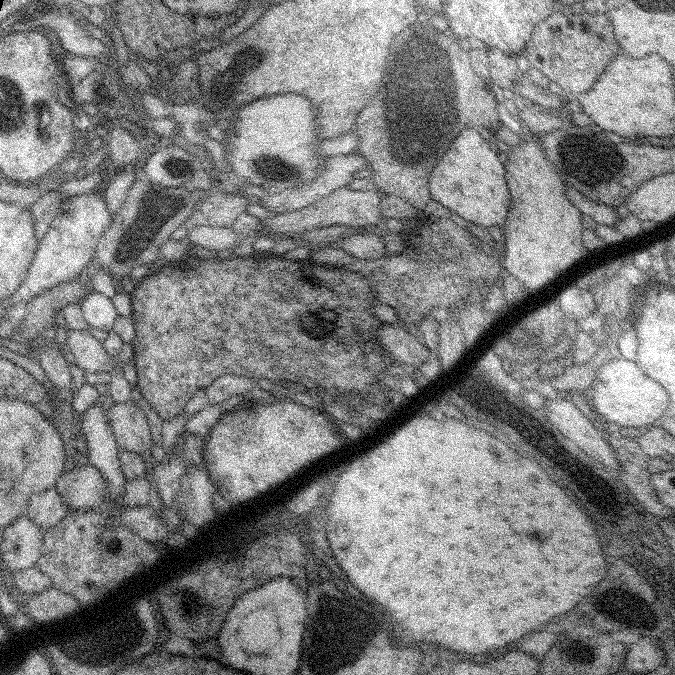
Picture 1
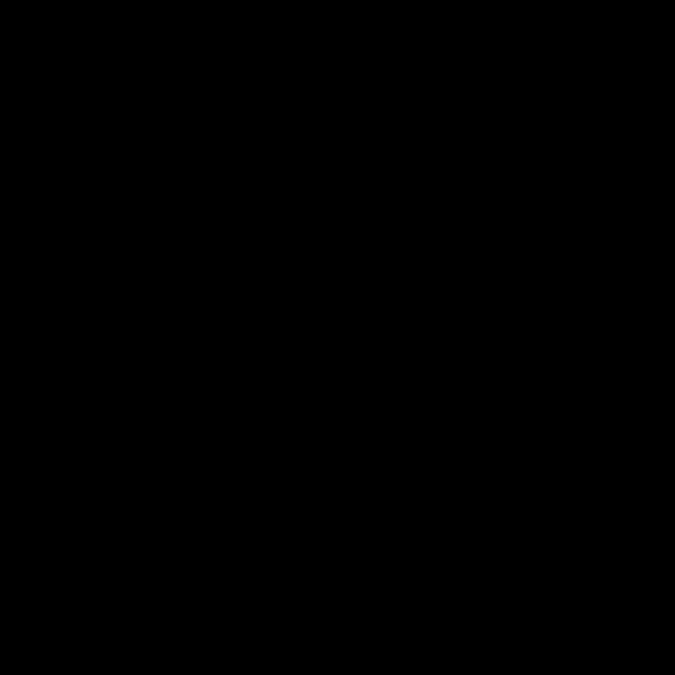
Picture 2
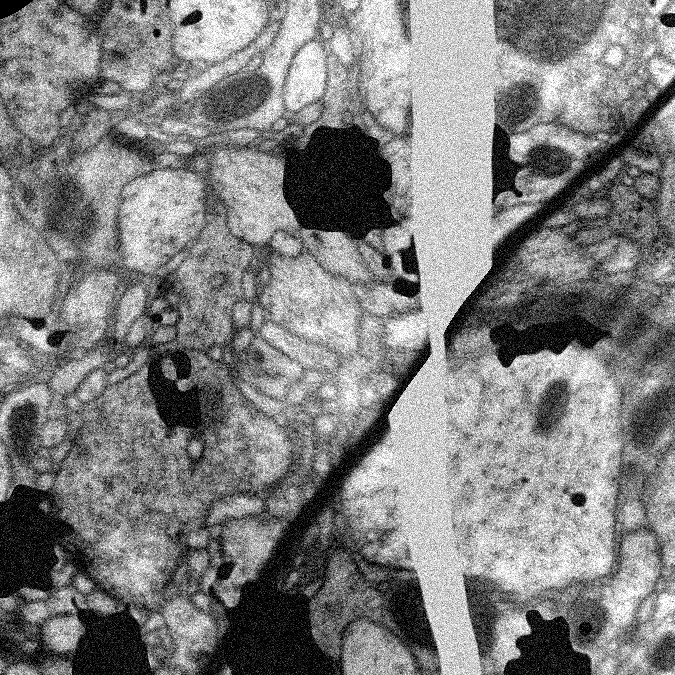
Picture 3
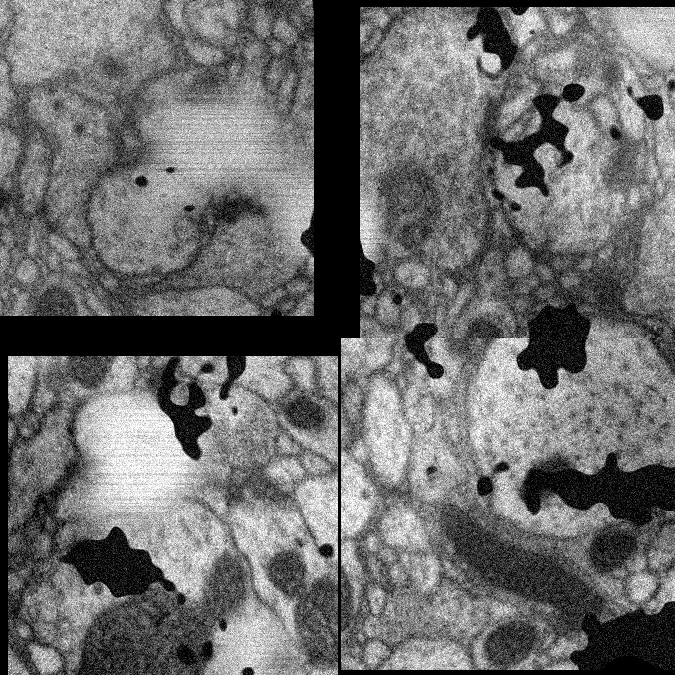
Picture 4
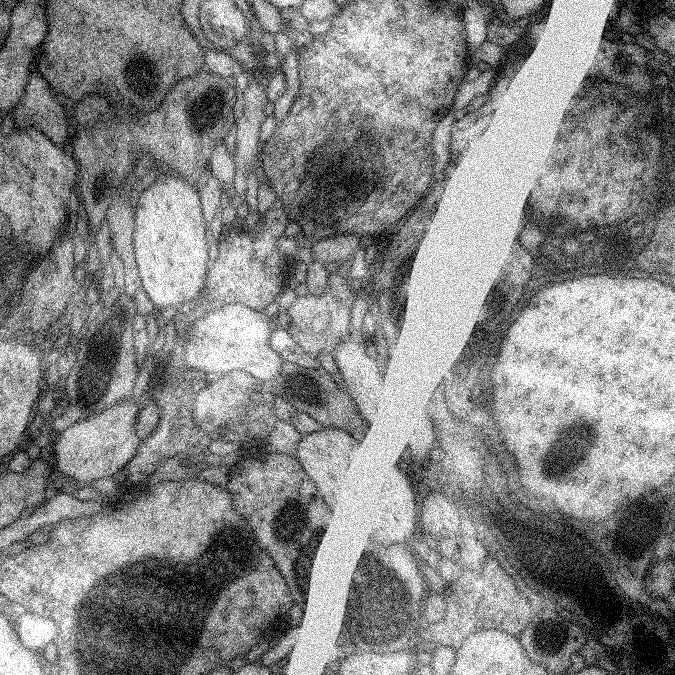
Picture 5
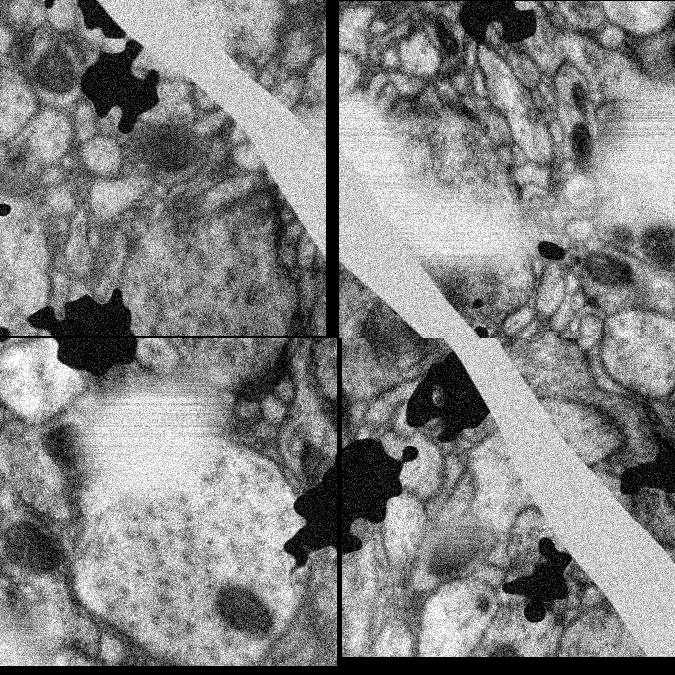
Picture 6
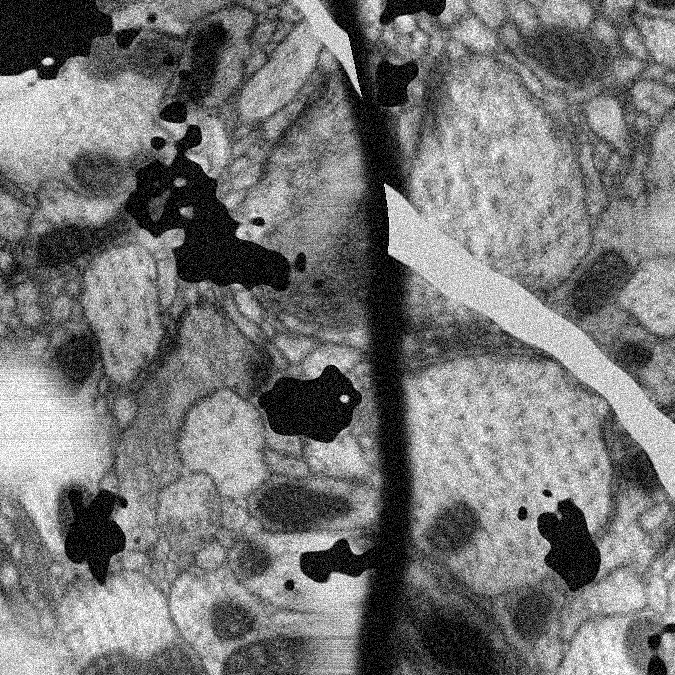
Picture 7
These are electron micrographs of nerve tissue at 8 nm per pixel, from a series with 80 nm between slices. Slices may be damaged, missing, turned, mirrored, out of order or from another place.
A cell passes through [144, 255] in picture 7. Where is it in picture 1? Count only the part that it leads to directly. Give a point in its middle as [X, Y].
[472, 184]

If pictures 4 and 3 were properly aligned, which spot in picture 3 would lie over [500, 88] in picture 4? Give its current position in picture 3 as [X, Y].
[171, 560]

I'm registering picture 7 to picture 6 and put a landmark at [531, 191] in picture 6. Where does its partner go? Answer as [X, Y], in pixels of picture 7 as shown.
[269, 134]

